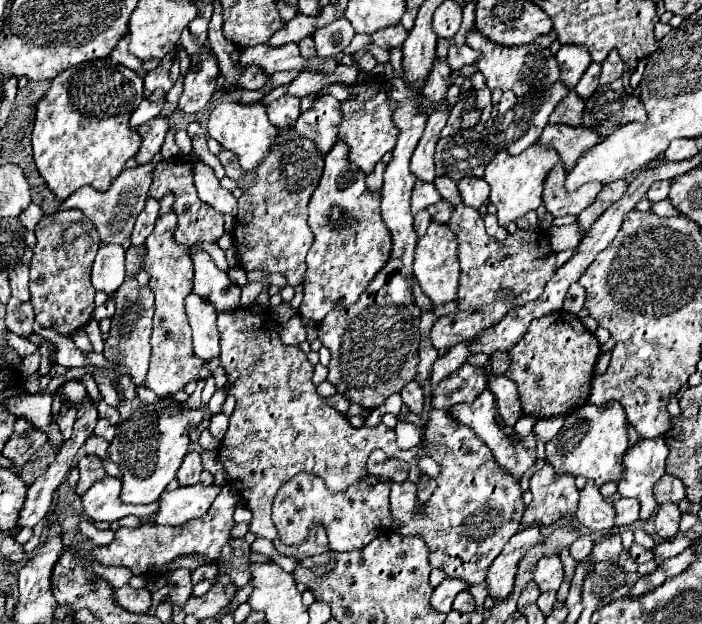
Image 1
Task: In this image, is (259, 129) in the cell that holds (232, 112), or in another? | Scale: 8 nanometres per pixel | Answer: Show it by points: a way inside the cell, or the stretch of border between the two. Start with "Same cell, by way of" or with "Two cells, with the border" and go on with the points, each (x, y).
Same cell, by way of (242, 133)

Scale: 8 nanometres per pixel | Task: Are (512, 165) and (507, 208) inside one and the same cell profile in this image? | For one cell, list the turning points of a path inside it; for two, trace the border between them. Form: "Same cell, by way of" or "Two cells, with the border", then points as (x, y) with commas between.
Same cell, by way of (512, 185)

